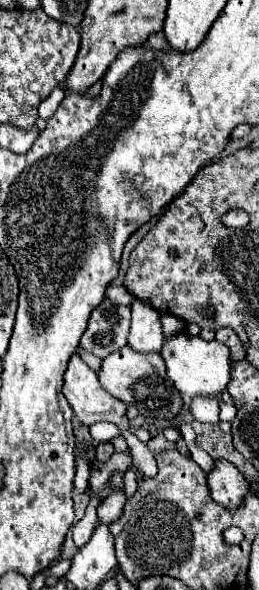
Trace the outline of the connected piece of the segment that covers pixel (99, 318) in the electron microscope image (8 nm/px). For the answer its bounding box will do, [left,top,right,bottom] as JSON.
[81,300,131,358]

